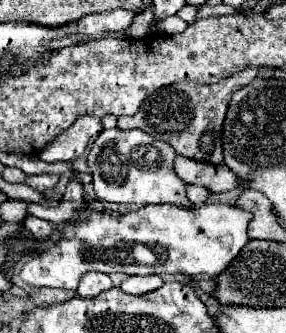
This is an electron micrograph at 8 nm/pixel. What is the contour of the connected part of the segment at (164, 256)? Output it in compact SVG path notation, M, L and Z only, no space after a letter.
M156 204L156 206L142 206L130 214L122 216L110 216L102 212L94 212L90 206L84 210L86 220L74 224L74 226L54 226L52 222L40 220L36 216L26 216L24 228L36 238L36 240L46 240L52 230L62 230L64 238L56 244L52 244L46 252L40 252L36 258L24 264L20 270L20 278L28 286L52 286L52 288L62 288L62 290L76 290L82 276L86 272L124 272L124 274L186 274L186 276L208 276L216 278L220 272L226 270L226 266L238 256L238 252L244 248L248 242L248 224L252 220L252 212L232 206L232 204L204 204L200 208L178 208L170 204Z

